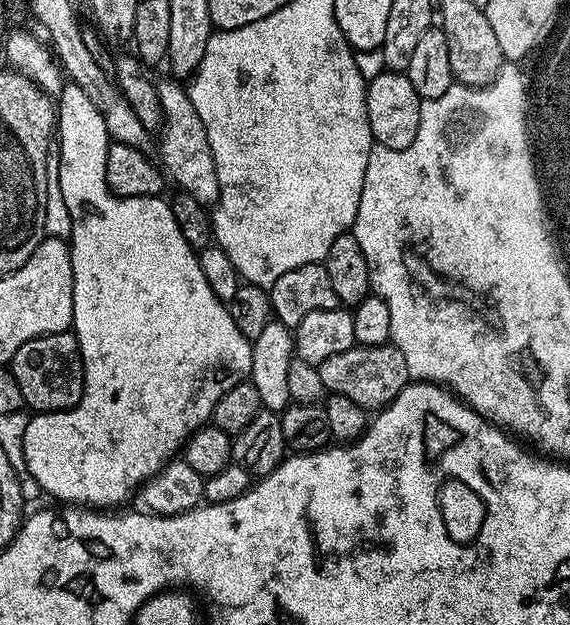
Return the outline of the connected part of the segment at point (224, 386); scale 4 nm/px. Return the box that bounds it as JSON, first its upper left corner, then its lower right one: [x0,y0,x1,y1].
[24,82,253,510]

